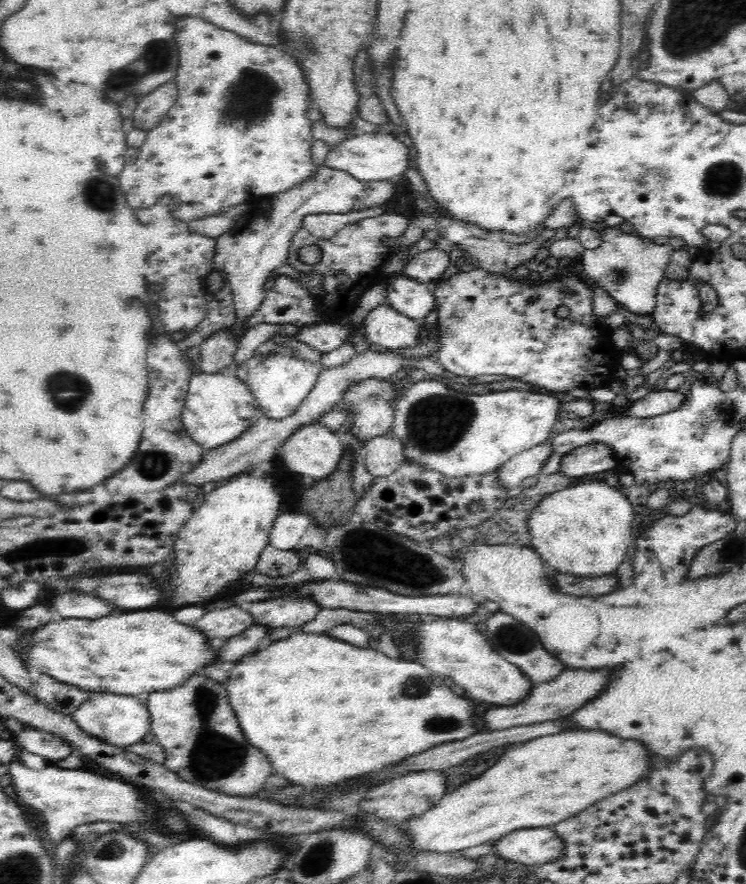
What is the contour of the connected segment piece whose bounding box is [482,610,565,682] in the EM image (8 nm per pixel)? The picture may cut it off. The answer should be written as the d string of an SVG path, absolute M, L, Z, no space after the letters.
M502 610L496 611L486 619L486 628L483 630L484 636L488 638L488 644L513 665L516 665L523 674L527 674L532 682L548 682L559 676L565 666L558 658L543 648L543 644L537 634L526 626L521 620Z

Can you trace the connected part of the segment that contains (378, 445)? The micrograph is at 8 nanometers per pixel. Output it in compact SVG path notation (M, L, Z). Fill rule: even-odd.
M390 434L376 436L362 446L363 462L370 474L384 477L406 461L404 443Z

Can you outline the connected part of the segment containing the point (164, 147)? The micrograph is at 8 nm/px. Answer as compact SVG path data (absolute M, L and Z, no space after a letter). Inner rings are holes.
M202 18L180 20L176 24L176 40L178 40L180 64L174 80L178 90L175 105L168 110L168 114L165 114L164 120L158 126L147 131L146 140L142 143L142 146L138 147L139 155L136 160L132 164L124 165L121 174L117 178L120 188L124 191L128 205L135 210L140 208L150 210L160 196L171 194L180 200L176 210L172 211L173 218L187 223L202 216L220 214L220 212L224 212L224 210L228 210L228 208L237 204L244 203L250 198L264 197L265 199L271 199L271 196L275 194L286 192L294 188L296 184L310 180L316 174L318 166L321 165L314 164L312 153L310 153L313 142L313 121L308 118L308 110L310 110L313 104L311 104L306 76L304 76L304 72L298 66L298 62L289 54L284 54L282 50L278 50L278 48L270 48L270 46L260 43L248 42L248 40L244 40L244 38L240 38L240 36L228 32L228 30L222 30L222 28L216 28L214 24L204 22Z

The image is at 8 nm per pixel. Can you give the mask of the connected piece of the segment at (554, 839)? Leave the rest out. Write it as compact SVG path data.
M553 827L525 828L506 834L494 843L492 853L506 861L541 865L563 857L564 843Z

